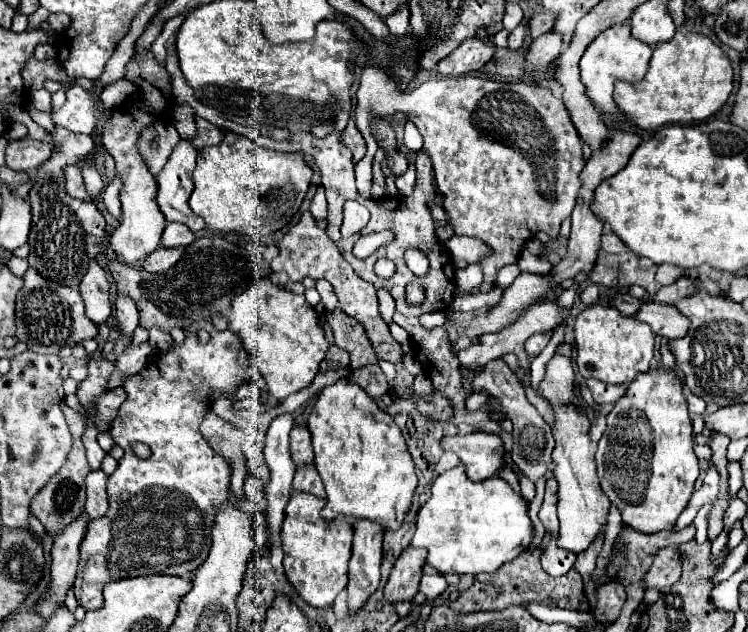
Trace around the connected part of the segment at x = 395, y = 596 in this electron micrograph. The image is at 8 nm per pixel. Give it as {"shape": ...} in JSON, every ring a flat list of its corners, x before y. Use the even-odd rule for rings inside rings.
{"shape":[[412,546,402,550,402,554,396,560,392,574,384,586,384,598,388,598,388,602,392,602,392,604,412,602,412,598,418,592,420,578,422,578,424,556,426,556,424,550,416,550]]}

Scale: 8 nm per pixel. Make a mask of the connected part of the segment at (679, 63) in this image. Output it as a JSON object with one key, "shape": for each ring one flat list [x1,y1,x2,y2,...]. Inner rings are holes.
{"shape":[[676,32,672,40,660,44,660,50,654,50,644,80,636,84,616,80,614,102,624,118,642,130,656,130,664,124,692,124,722,108,732,92,732,80,728,56,708,36]]}

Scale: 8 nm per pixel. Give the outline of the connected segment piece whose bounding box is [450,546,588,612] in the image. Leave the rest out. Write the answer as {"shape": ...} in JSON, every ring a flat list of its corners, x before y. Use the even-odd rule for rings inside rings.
{"shape":[[528,548,520,552,512,562,506,562,500,566,500,570,492,574,478,574,474,578,474,584,458,596,458,600,450,602,450,606,458,612,478,612,478,610,504,610,508,606,526,606,526,604,546,604,546,606,558,606,566,610,578,610,588,612,588,602,584,598,584,584,582,576,574,570,574,578,568,574,560,578,552,578,550,574,544,574,544,568,540,566,540,554,542,548]]}

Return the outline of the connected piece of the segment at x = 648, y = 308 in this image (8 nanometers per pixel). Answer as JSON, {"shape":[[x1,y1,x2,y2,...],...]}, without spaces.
{"shape":[[646,302,638,310,636,318,648,324,654,334,668,340,684,338,684,334,688,332,688,318,684,318,684,314,676,306,668,306,660,302]]}

